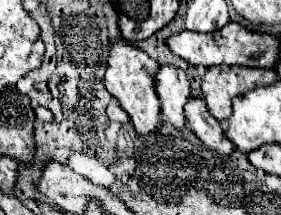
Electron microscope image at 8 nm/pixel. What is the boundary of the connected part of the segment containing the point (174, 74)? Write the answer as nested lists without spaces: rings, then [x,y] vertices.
[[[162,65],[156,71],[154,81],[162,113],[172,121],[172,125],[182,129],[186,125],[184,101],[188,101],[190,97],[190,81],[186,73],[174,65]]]

